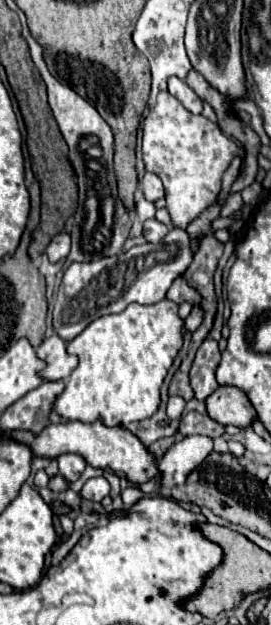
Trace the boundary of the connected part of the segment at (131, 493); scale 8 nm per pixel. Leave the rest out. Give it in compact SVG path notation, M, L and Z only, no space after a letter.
M127 487L127 489L121 493L121 497L123 497L125 507L131 507L131 505L135 505L139 499L149 497L149 495L147 495L147 493L143 493L139 487Z

